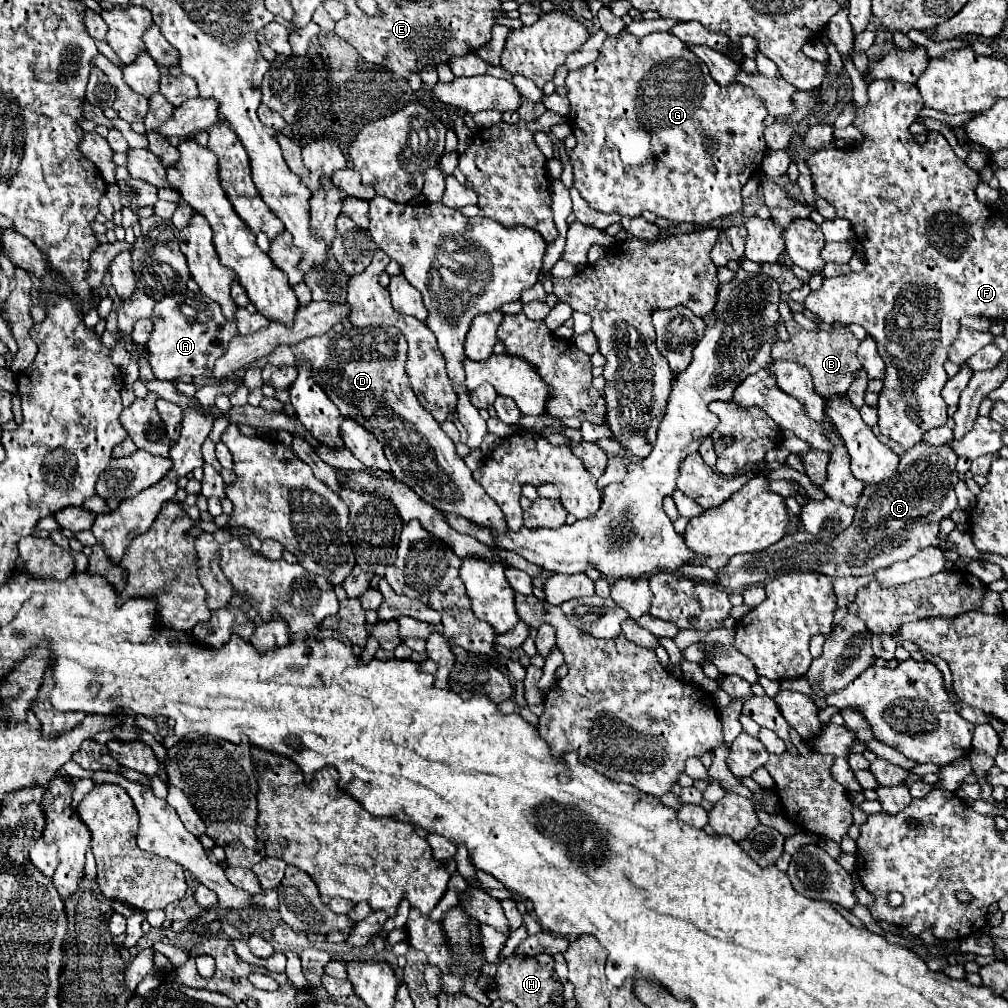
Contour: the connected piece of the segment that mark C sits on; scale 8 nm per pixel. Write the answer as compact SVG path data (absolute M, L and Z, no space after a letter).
M917 443L913 445L903 457L897 467L897 473L889 479L883 481L881 485L867 485L861 493L861 499L857 501L857 513L853 519L853 525L845 529L845 533L837 535L835 539L821 539L813 537L807 531L795 531L785 535L777 545L771 545L769 549L761 553L749 553L749 555L737 555L731 557L729 565L725 571L719 573L719 585L729 589L729 591L739 591L751 585L767 585L773 579L777 579L781 573L789 571L811 571L811 573L823 573L829 579L841 579L841 577L859 577L859 575L871 575L877 569L885 569L885 565L891 565L895 561L909 559L917 551L925 547L937 547L935 539L935 525L943 519L949 517L957 509L957 497L955 497L955 485L959 481L957 471L955 471L957 455L953 453L951 445L927 445L927 443Z

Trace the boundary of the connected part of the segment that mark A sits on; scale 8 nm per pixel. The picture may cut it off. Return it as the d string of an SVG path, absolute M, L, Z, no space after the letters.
M191 293L185 303L179 299L183 297L163 297L155 303L151 315L153 331L147 339L147 351L153 375L161 381L177 381L185 375L209 377L209 369L213 369L217 357L225 353L227 343L233 339L233 335L237 335L237 325L229 325L221 309L217 309L217 305L213 305L207 297Z

